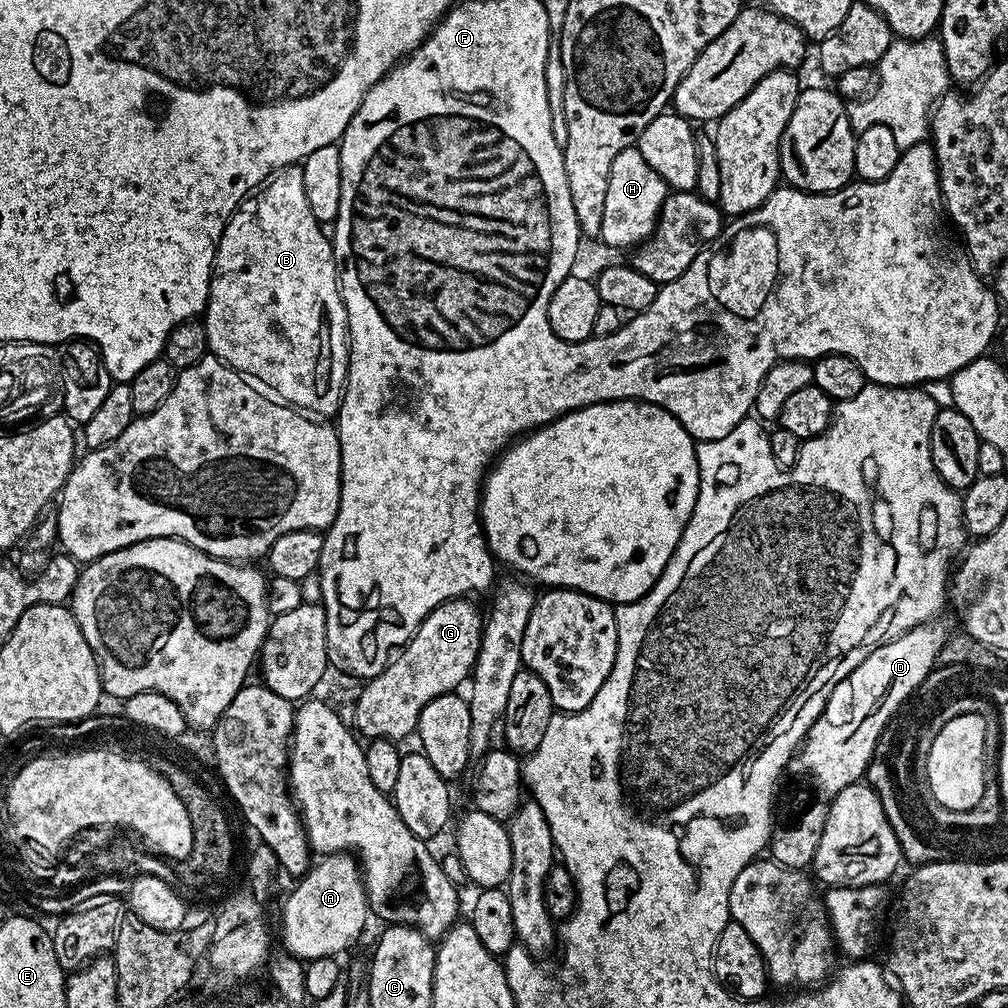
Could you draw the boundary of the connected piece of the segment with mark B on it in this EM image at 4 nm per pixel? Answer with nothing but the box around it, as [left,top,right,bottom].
[202,164,348,418]

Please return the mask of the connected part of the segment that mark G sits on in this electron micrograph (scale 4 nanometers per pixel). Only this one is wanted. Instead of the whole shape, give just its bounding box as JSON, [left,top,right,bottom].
[354,598,485,742]

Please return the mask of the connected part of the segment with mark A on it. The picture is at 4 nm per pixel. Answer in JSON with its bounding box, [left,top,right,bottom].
[280,855,370,962]

